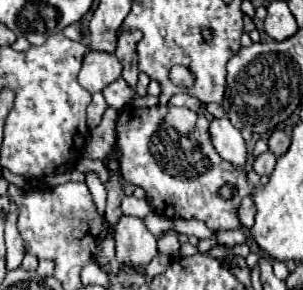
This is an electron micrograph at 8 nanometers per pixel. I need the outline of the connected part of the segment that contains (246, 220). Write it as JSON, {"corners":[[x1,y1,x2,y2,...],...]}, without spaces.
{"corners":[[245,197,243,203,241,203,241,207,239,207,239,219,241,219,241,223,243,223,247,229,253,227,255,213,257,213,257,209,255,209,253,199,251,199,251,197]]}

